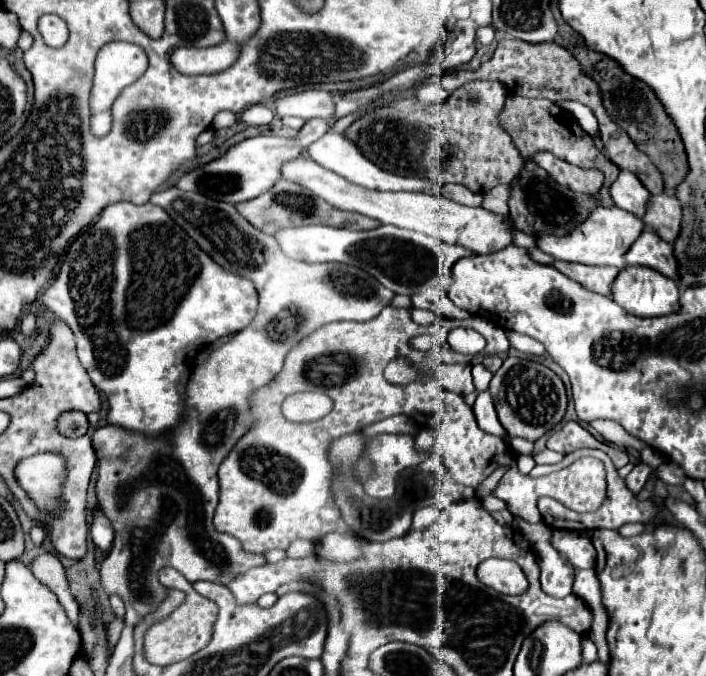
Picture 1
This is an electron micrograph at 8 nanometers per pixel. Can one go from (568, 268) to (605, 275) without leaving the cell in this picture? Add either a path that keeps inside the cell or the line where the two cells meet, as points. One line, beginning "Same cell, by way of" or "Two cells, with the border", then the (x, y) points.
Same cell, by way of (604, 273)

